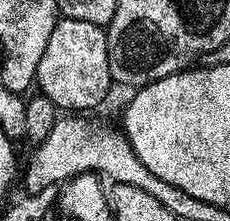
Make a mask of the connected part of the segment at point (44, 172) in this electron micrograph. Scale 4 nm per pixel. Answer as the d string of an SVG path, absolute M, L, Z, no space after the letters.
M85 116L64 117L58 117L53 130L38 143L38 149L25 172L26 189L51 188L55 182L64 183L83 172L99 173L122 185L133 185L139 176L151 175L148 168L137 159L126 136L118 129L91 122Z

